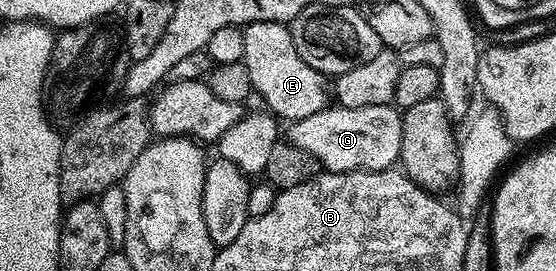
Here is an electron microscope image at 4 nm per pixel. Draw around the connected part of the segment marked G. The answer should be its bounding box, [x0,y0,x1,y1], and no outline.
[288,106,402,172]

